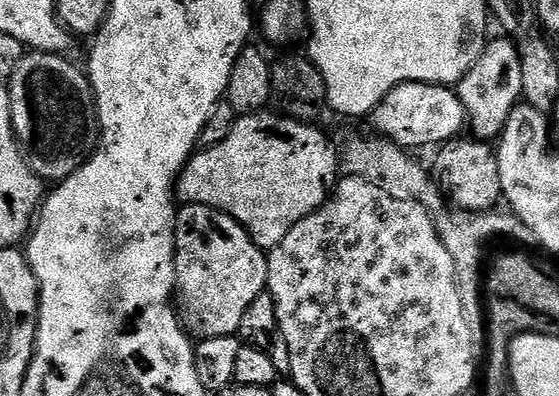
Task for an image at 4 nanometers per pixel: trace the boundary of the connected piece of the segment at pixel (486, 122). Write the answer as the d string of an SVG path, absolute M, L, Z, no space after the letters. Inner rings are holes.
M510 38L495 39L484 46L475 57L472 65L462 81L457 85L457 94L461 105L467 110L466 126L471 127L470 134L484 141L498 140L503 134L505 121L509 121L509 113L523 99L521 85L521 57L519 48Z

